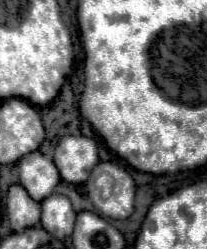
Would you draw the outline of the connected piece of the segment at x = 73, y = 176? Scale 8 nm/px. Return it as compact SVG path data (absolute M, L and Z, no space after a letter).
M65 135L59 139L53 159L61 179L75 185L85 183L91 169L99 163L95 141L83 135Z

